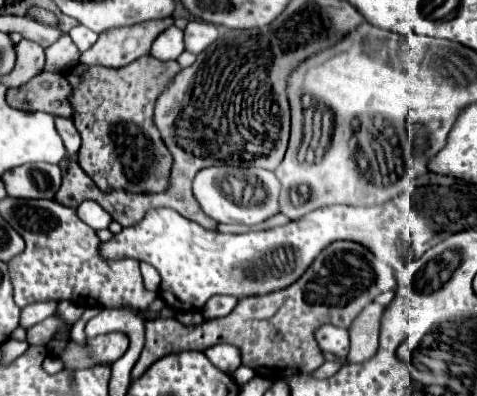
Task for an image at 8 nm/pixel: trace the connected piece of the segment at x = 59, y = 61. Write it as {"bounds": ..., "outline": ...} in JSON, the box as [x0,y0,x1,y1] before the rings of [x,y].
{"bounds":[45,33,79,71],"outline":[[[63,33],[51,47],[45,49],[49,53],[49,61],[45,65],[45,71],[63,71],[79,63],[79,49],[71,41],[67,33]]]}

